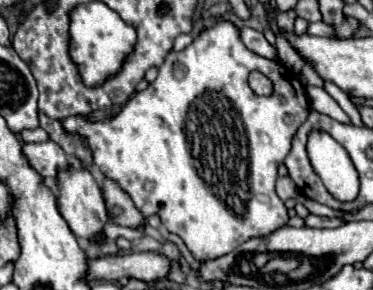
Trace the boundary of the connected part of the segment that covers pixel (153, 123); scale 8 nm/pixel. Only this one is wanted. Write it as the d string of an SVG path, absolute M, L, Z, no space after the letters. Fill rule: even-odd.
M216 22L212 28L204 30L200 36L194 38L194 42L184 48L182 52L171 51L166 57L164 64L158 70L158 78L142 92L134 94L118 114L108 114L106 118L100 120L90 120L88 116L68 116L62 120L62 126L68 134L82 138L84 146L90 148L92 152L92 160L96 164L96 168L108 176L110 180L116 180L116 184L120 184L120 188L124 188L124 192L128 192L128 196L132 198L132 202L136 204L136 208L140 208L140 214L144 218L148 218L150 214L158 214L162 220L162 226L168 228L168 232L178 234L184 244L188 246L188 250L192 252L192 256L196 260L212 260L218 256L228 254L230 250L234 250L238 244L246 242L252 236L262 236L262 234L270 234L276 228L284 226L288 220L288 210L284 206L284 202L276 196L274 192L274 182L278 178L278 164L284 162L284 158L288 156L288 152L292 150L292 136L296 134L296 130L300 128L300 124L306 120L308 116L308 98L306 98L306 90L304 86L292 76L290 70L284 68L282 62L276 60L268 60L262 58L250 50L246 50L246 46L240 42L238 36L238 28L230 22ZM252 70L260 70L262 74L266 74L272 80L272 94L270 96L258 96L252 92L252 88L248 86L248 74Z

